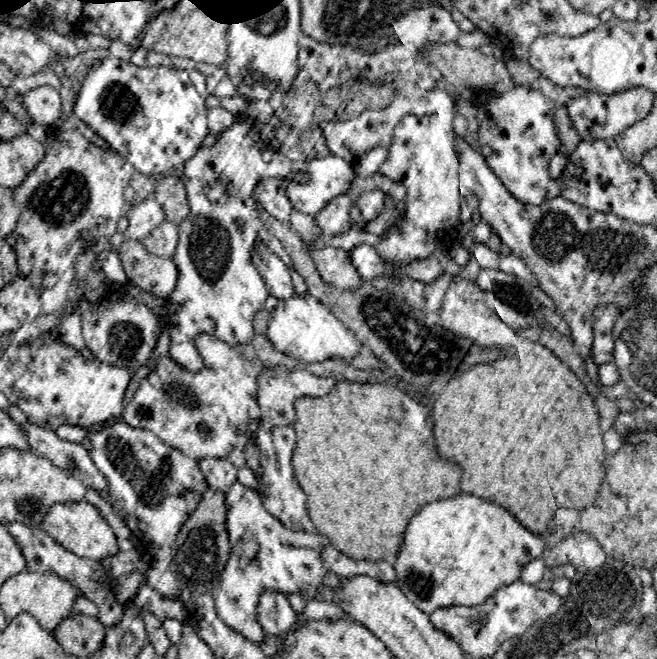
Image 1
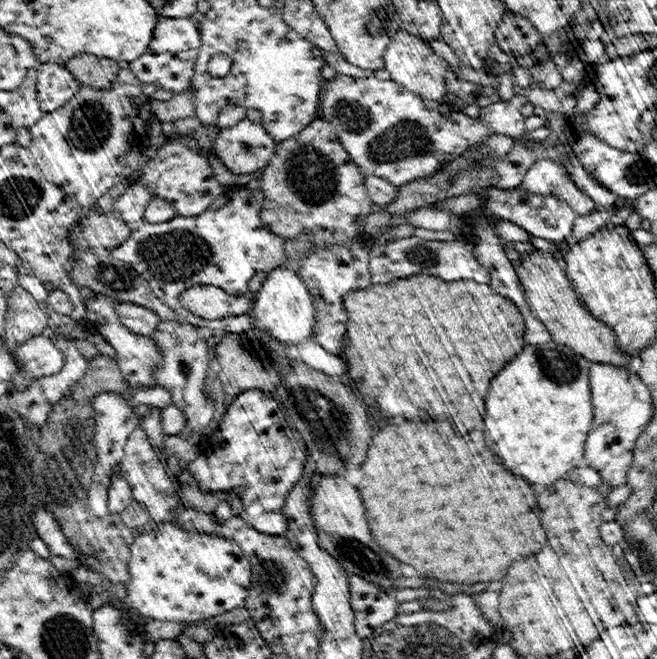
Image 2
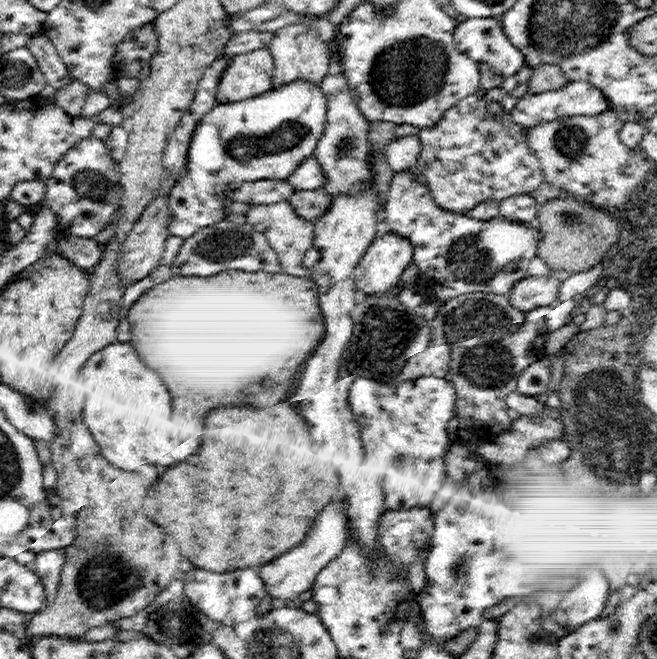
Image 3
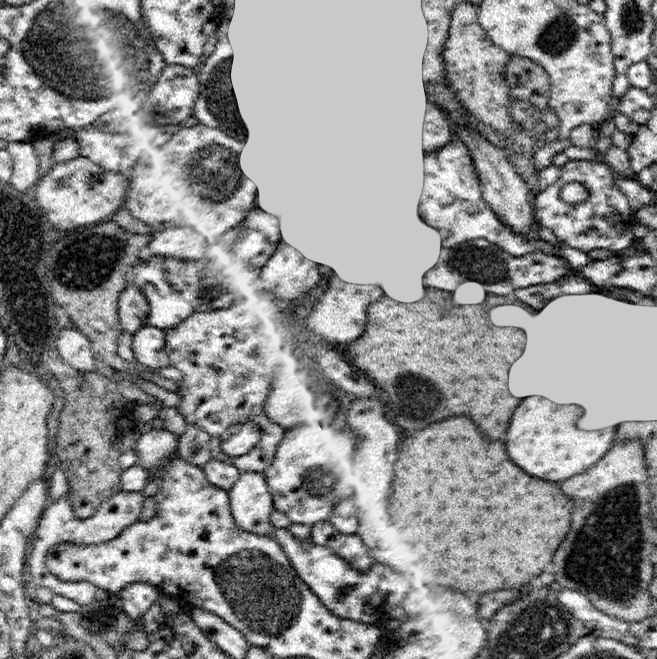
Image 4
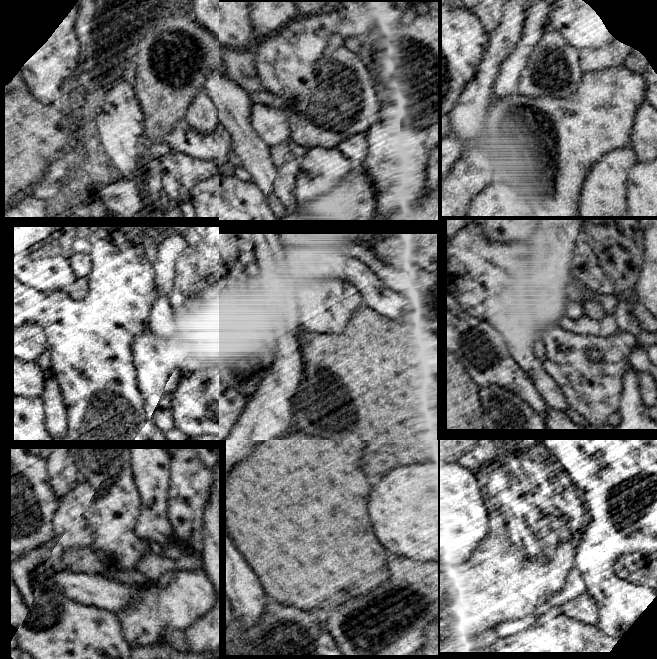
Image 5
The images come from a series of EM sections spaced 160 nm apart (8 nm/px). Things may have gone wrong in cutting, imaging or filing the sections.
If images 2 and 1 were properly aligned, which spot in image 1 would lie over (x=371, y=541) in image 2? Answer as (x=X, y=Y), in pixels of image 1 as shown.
(x=532, y=337)

